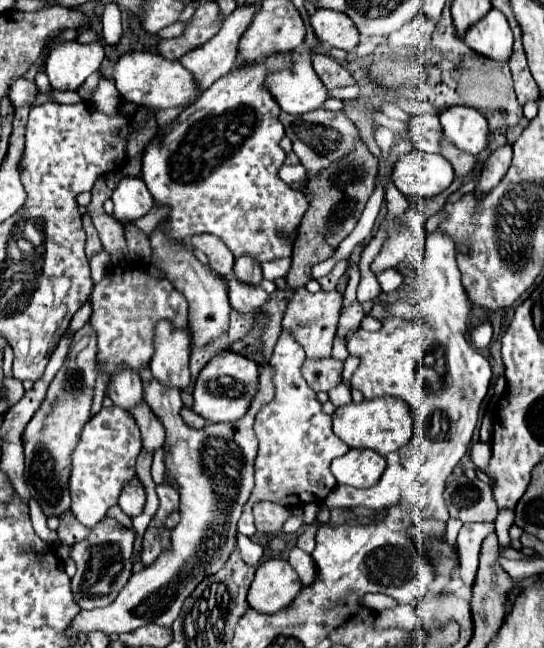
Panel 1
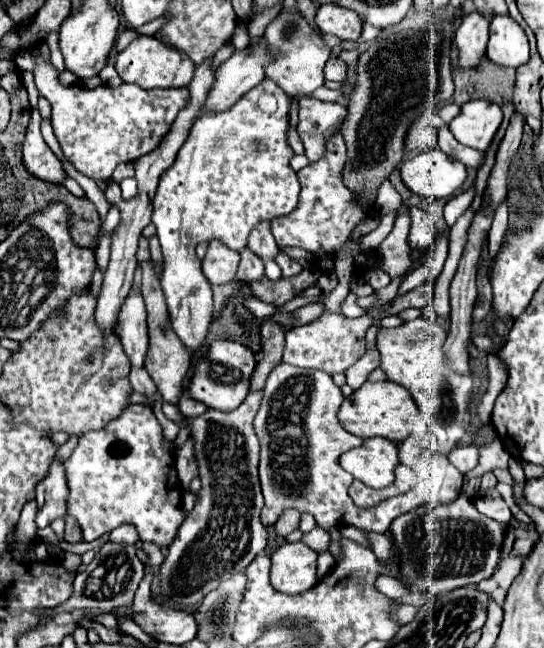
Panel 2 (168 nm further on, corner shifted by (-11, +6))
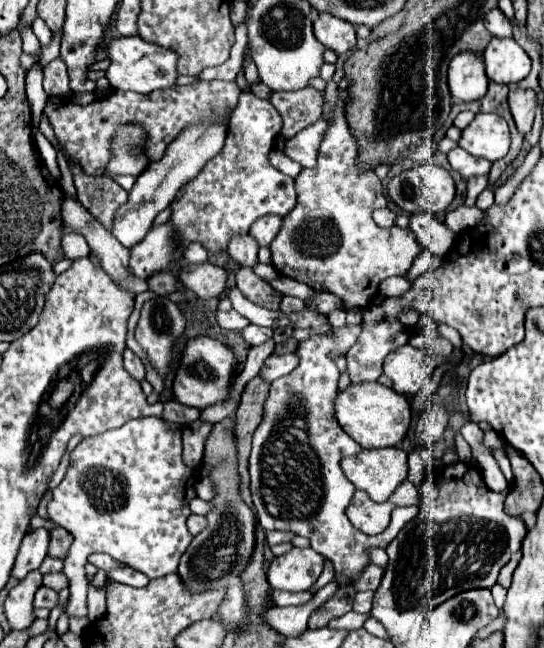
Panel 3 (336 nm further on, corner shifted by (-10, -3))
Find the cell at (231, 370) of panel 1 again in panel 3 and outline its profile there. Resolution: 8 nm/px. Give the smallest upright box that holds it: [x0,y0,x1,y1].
[174,338,238,410]

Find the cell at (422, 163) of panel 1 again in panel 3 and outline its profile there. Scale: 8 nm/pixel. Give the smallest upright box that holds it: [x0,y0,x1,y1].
[388,162,456,214]

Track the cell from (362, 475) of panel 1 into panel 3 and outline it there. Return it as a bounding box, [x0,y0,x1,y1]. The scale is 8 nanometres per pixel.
[344,448,408,502]

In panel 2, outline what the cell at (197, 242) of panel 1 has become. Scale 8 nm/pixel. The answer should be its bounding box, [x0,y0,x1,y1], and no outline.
[201,241,239,285]

